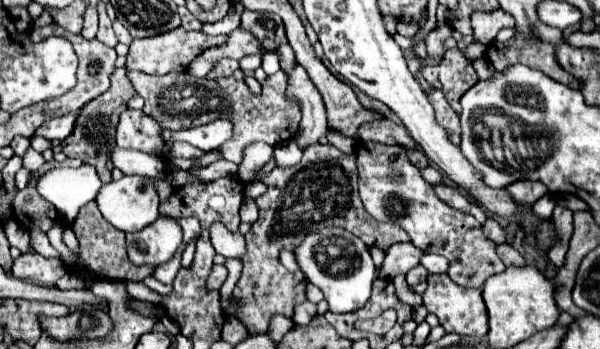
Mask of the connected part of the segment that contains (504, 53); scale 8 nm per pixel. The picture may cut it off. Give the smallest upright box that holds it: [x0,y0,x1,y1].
[485,35,579,89]

